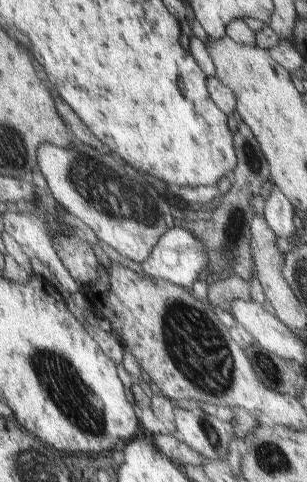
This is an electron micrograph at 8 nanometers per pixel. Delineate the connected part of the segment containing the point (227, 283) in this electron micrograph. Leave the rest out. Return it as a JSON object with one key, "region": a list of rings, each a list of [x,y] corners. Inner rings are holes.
{"region":[[[232,273],[226,279],[209,285],[207,298],[221,314],[227,313],[228,310],[230,312],[229,308],[237,298],[251,301],[251,281],[239,274]]]}

